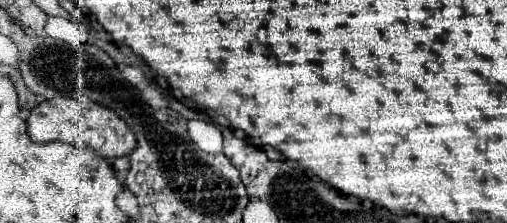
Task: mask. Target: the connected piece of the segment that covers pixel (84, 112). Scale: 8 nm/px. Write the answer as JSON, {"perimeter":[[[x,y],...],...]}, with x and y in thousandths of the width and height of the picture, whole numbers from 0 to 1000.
{"perimeter":[[[107,435],[107,444],[83,453],[79,471],[71,471],[59,498],[59,525],[51,552],[55,552],[55,605],[67,641],[122,632],[122,641],[138,641],[150,659],[158,659],[158,641],[162,641],[209,713],[256,695],[260,668],[268,659],[264,596],[225,498],[201,480],[170,435],[150,435],[150,444]]]}

